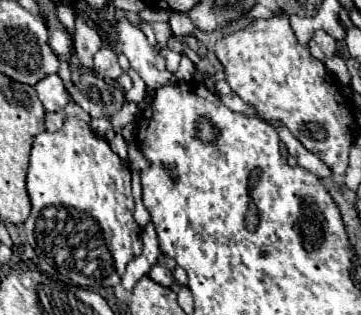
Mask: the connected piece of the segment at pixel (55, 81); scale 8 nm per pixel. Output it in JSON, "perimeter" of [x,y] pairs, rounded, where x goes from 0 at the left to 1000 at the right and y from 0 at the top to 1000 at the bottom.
{"perimeter":[[[130,238],[125,251],[114,251],[114,263],[97,270],[97,289],[125,352],[169,352],[191,327],[191,302],[163,238]]]}

